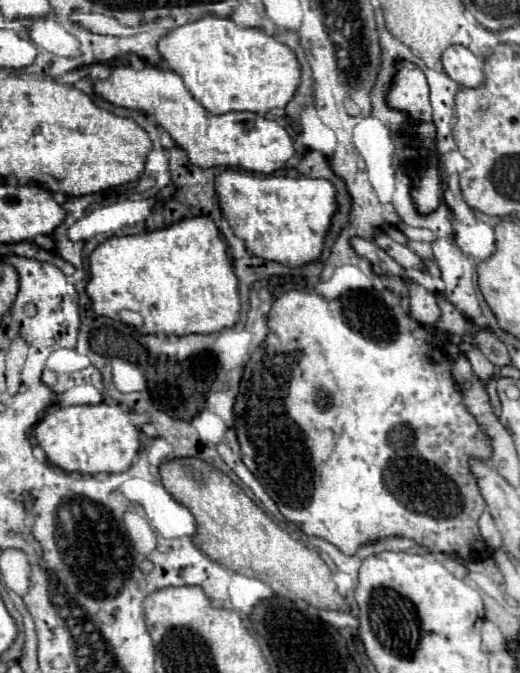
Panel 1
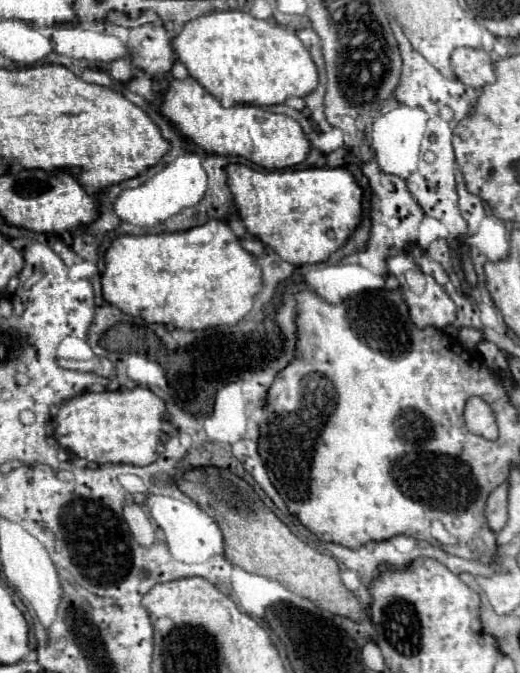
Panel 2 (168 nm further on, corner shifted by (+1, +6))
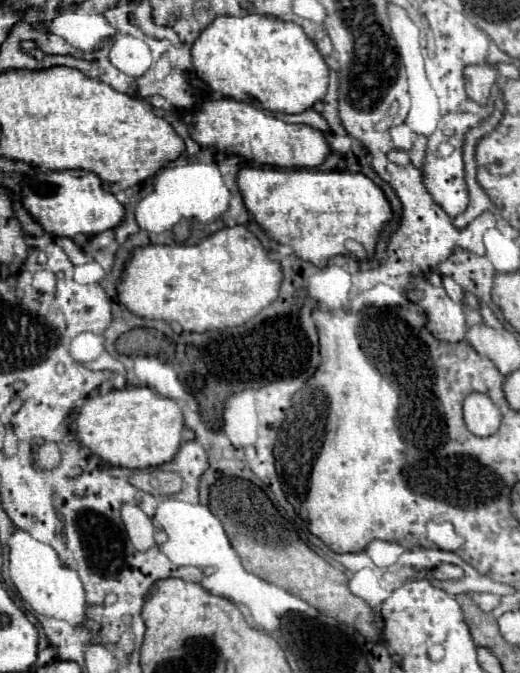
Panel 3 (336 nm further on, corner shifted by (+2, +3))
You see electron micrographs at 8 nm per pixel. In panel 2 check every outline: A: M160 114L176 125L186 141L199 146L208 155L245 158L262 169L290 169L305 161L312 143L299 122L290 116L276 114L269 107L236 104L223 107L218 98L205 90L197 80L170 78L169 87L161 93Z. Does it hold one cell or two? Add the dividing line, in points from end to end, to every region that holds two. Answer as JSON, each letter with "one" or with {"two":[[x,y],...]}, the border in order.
{"A":"one"}

